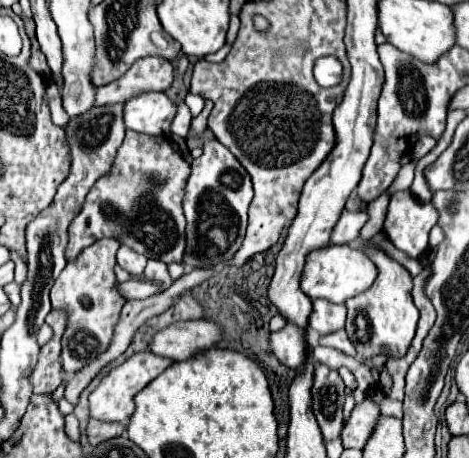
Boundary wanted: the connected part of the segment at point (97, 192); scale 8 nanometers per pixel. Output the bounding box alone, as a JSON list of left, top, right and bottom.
[67,130,191,264]

